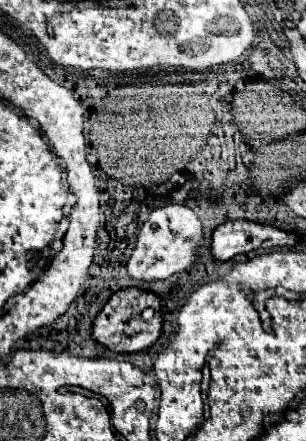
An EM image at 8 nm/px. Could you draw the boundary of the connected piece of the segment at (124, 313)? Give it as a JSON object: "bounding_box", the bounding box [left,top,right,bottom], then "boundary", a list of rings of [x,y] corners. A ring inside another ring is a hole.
{"bounding_box":[92,287,162,353],"boundary":[[[124,287],[120,291],[116,291],[108,303],[104,305],[104,309],[98,313],[92,335],[98,343],[102,343],[104,347],[116,351],[116,353],[132,353],[132,351],[144,351],[148,347],[152,347],[158,337],[162,333],[162,297],[154,291],[144,291],[138,287]],[[152,307],[156,313],[150,321],[142,321],[140,313],[142,309]]]}

